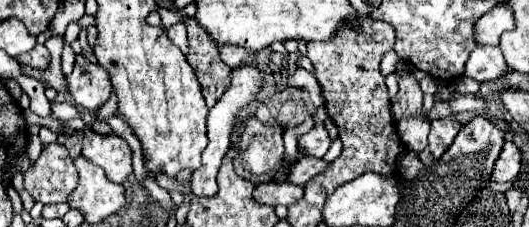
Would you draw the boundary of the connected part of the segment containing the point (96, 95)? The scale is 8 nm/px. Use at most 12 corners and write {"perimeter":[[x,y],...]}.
{"perimeter":[[75,59],[65,77],[81,109],[95,111],[113,89],[107,71]]}

